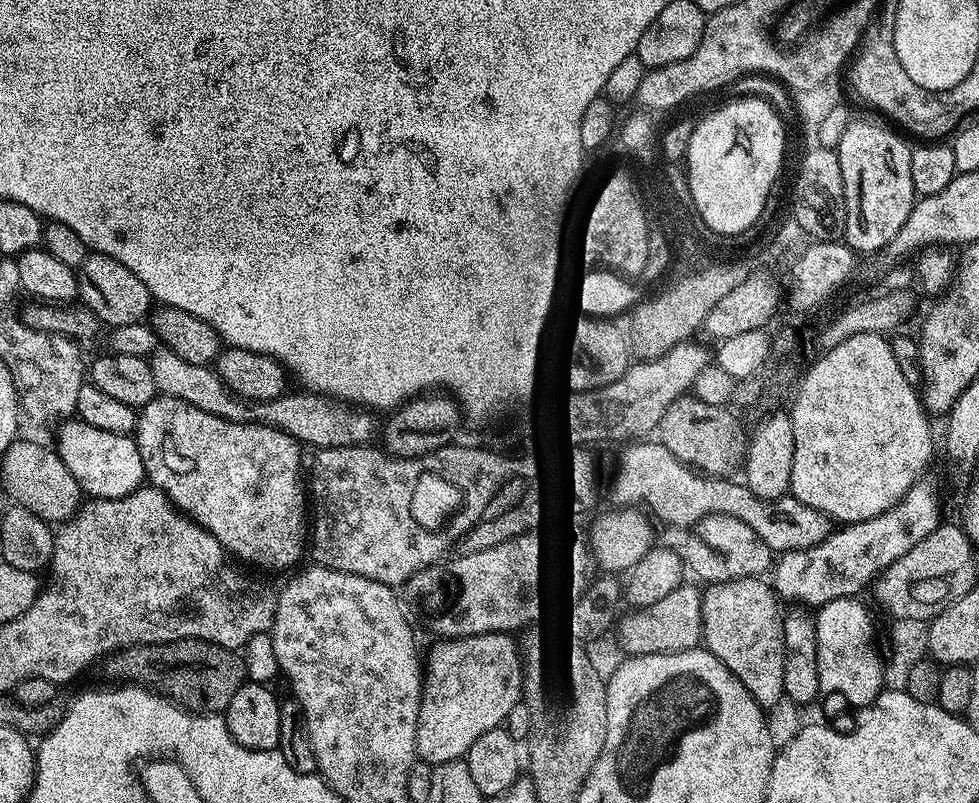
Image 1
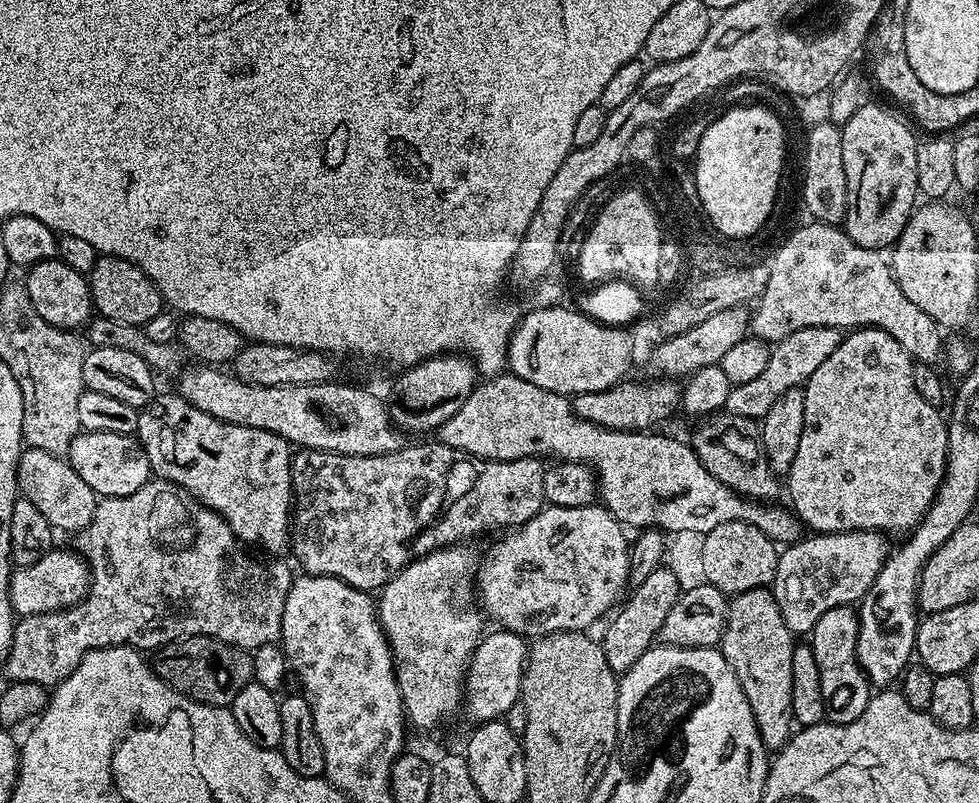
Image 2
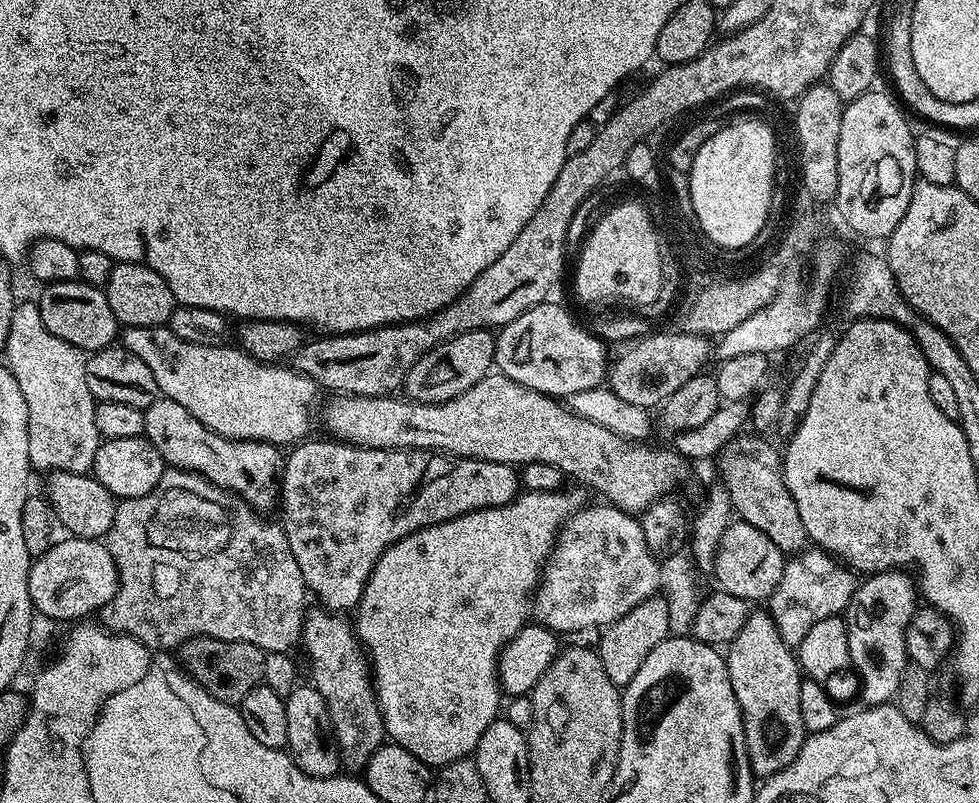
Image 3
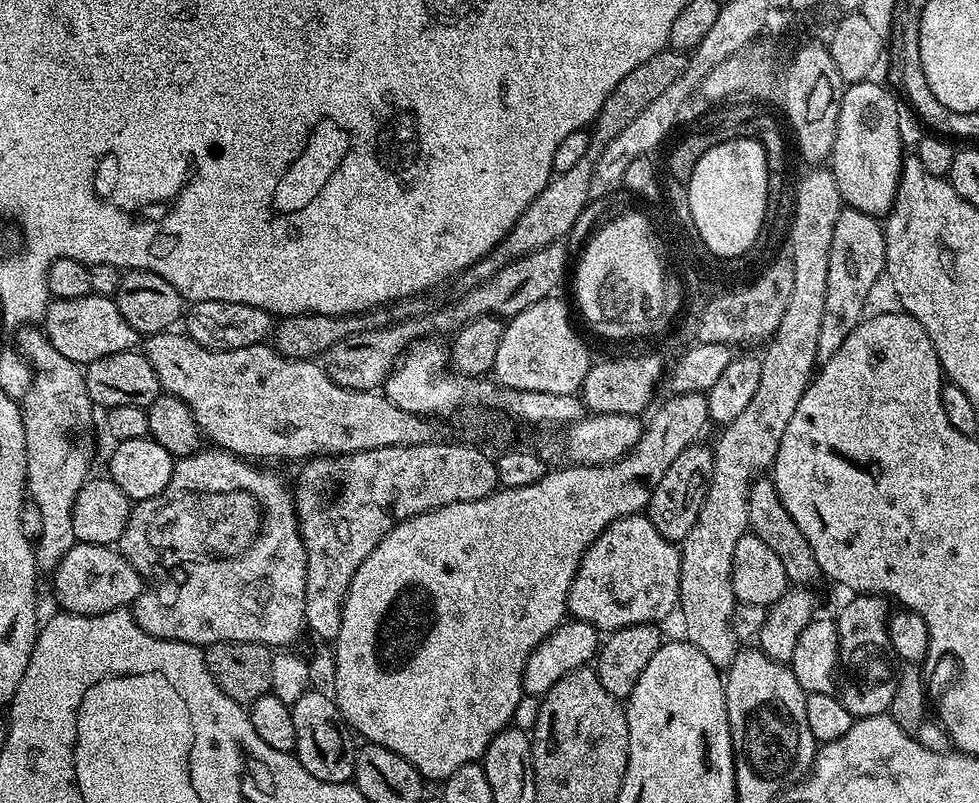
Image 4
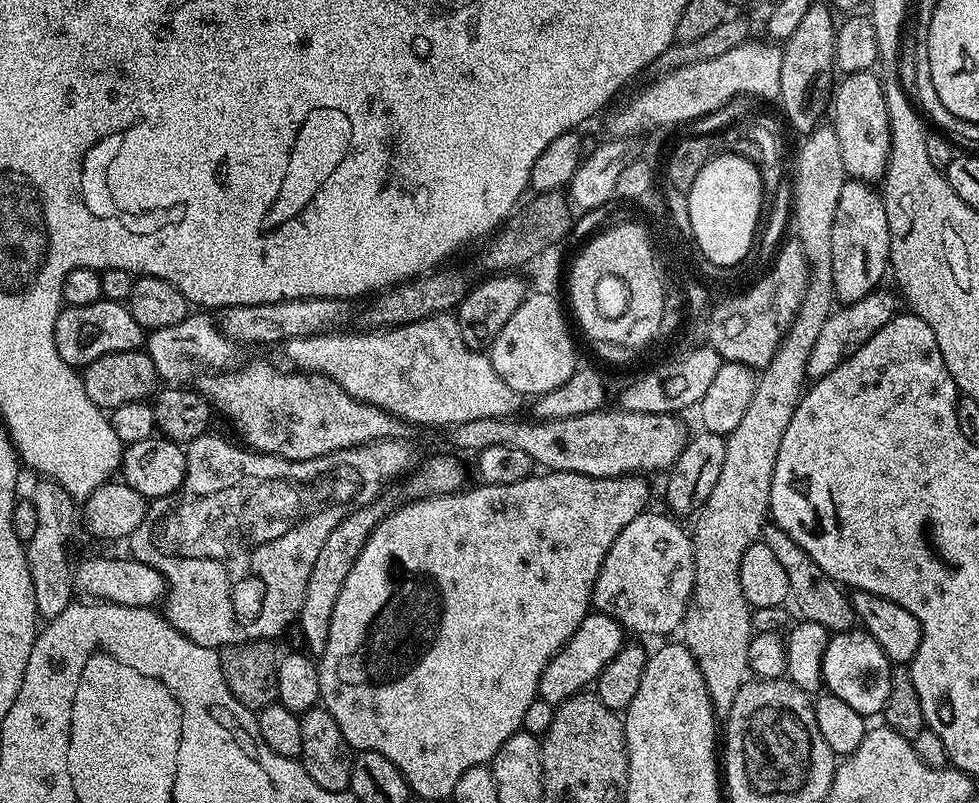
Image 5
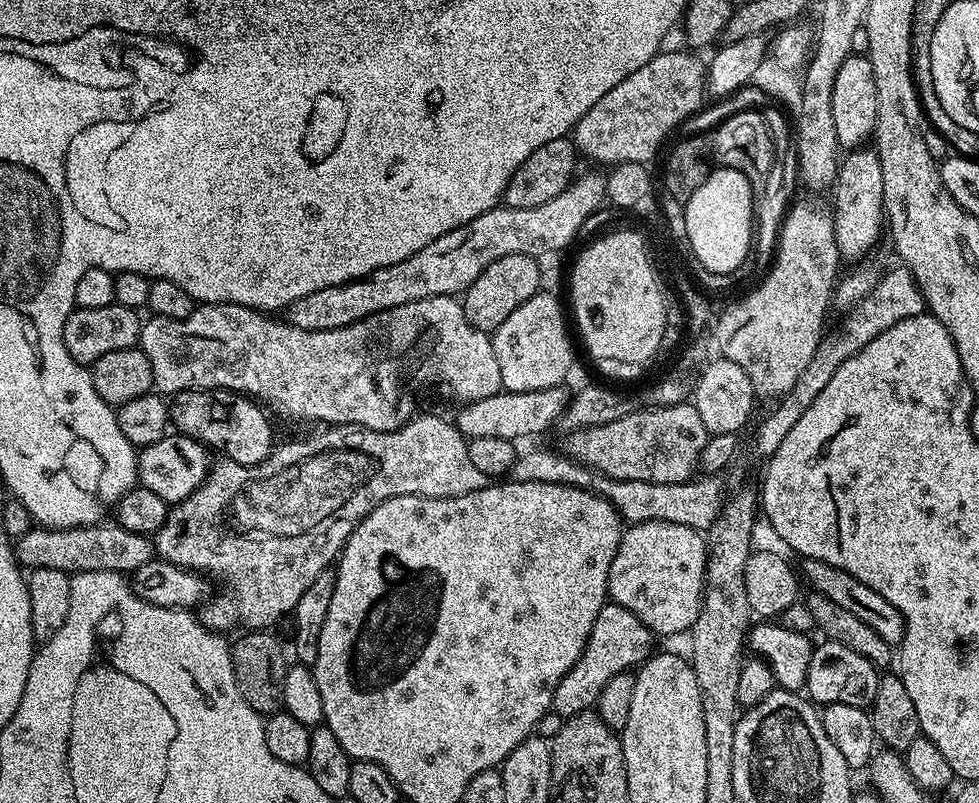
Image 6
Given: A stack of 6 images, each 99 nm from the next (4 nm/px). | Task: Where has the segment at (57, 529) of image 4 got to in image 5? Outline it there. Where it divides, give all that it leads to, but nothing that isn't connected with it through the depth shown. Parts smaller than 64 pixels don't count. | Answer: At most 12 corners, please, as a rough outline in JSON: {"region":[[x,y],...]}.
{"region":[[51,478],[37,479],[38,510],[26,541],[36,615],[47,622],[74,603],[68,543],[78,504]]}

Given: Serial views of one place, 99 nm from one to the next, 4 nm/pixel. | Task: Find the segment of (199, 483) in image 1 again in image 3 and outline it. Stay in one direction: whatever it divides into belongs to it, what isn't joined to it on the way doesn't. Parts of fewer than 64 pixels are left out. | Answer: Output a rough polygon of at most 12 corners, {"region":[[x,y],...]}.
{"region":[[158,398],[144,436],[257,512],[275,509],[285,453],[231,440]]}

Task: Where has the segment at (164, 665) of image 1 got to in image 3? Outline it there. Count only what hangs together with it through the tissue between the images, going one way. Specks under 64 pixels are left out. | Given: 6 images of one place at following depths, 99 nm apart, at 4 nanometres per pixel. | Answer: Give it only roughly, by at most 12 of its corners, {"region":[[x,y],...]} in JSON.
{"region":[[195,636],[185,672],[239,706],[264,683],[266,653],[250,642]]}

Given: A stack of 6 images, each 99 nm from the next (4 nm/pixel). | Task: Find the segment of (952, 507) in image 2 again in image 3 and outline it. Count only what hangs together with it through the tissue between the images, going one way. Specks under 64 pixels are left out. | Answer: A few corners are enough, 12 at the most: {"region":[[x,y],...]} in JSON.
{"region":[[873,572],[846,609],[865,705],[895,697],[918,584]]}

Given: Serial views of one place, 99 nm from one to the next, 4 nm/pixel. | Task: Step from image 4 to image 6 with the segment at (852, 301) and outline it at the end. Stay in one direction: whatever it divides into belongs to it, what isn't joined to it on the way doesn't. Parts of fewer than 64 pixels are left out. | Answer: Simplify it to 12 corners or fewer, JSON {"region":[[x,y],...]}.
{"region":[[851,149],[836,169],[834,234],[859,262],[885,231],[882,162]]}

